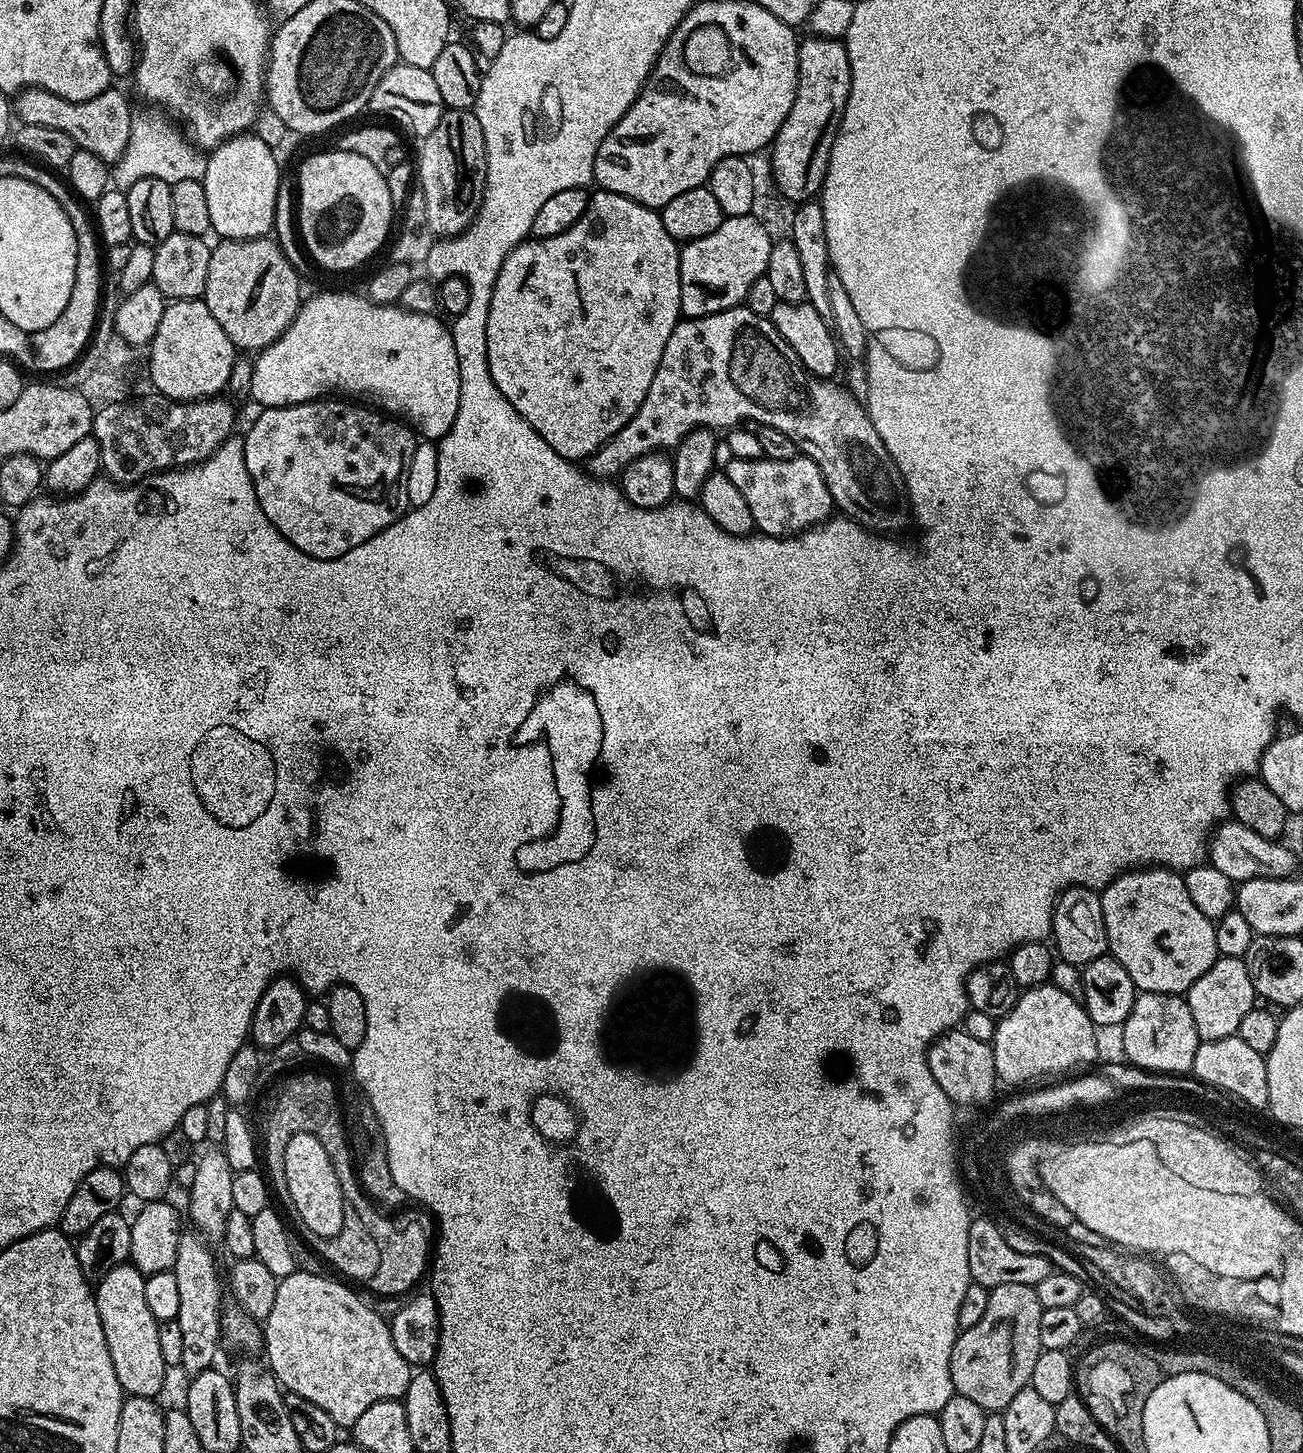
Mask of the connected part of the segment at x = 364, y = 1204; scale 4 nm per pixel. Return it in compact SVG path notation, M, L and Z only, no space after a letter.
M355 1167L348 1172L339 1172L339 1178L338 1186L342 1186L344 1195L344 1216L352 1216L352 1212L355 1212L364 1232L370 1234L374 1240L373 1244L364 1244L364 1260L368 1260L368 1268L364 1268L364 1279L360 1284L380 1296L400 1296L408 1291L411 1293L417 1287L415 1284L419 1282L420 1275L423 1272L425 1275L429 1267L430 1253L434 1248L433 1241L424 1240L423 1234L415 1232L412 1228L400 1229L390 1217L383 1216L388 1214L381 1211L364 1195L363 1188L359 1187Z

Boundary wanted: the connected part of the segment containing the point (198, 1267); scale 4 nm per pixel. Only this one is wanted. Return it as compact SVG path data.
M190 1228L181 1233L178 1244L178 1255L171 1268L177 1279L178 1294L181 1305L178 1306L176 1321L181 1327L182 1362L181 1371L193 1376L215 1365L220 1340L222 1341L222 1280L218 1278L218 1270L209 1241L195 1229Z

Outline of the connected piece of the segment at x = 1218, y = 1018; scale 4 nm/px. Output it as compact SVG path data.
M1221 955L1200 978L1190 986L1186 993L1190 1014L1194 1014L1194 1026L1201 1041L1217 1040L1237 1035L1242 1026L1242 1018L1257 1007L1258 997L1250 982L1243 959L1238 956Z

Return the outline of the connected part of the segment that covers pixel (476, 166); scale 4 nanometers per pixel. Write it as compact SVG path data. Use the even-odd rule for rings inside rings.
M449 108L434 126L429 136L423 137L420 148L420 168L418 164L418 187L426 202L426 218L433 237L447 238L463 232L480 211L486 183L486 142L482 138L482 126L478 126L475 111L467 108Z

